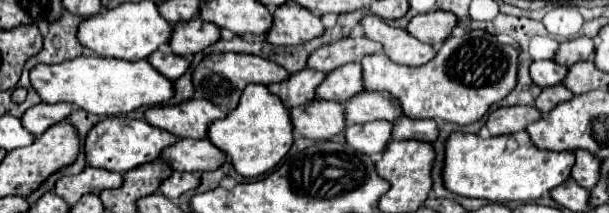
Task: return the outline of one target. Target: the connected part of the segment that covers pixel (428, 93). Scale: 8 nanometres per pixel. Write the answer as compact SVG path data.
M469 30L463 38L447 38L431 64L411 68L395 64L385 54L375 54L365 56L361 66L365 88L395 96L409 118L439 118L465 126L481 120L493 104L501 102L517 86L519 52L499 44L485 30Z

